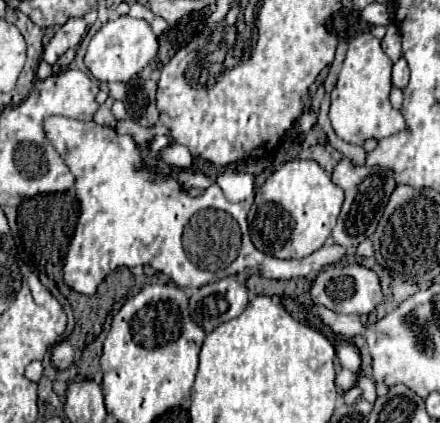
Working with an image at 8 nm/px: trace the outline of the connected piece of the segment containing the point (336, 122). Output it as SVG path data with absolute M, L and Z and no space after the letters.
M358 30L350 36L348 54L342 64L336 88L332 92L332 106L329 110L330 122L338 138L350 144L364 144L368 138L386 138L404 128L404 118L390 106L390 74L392 60L384 54L380 40L368 30Z

